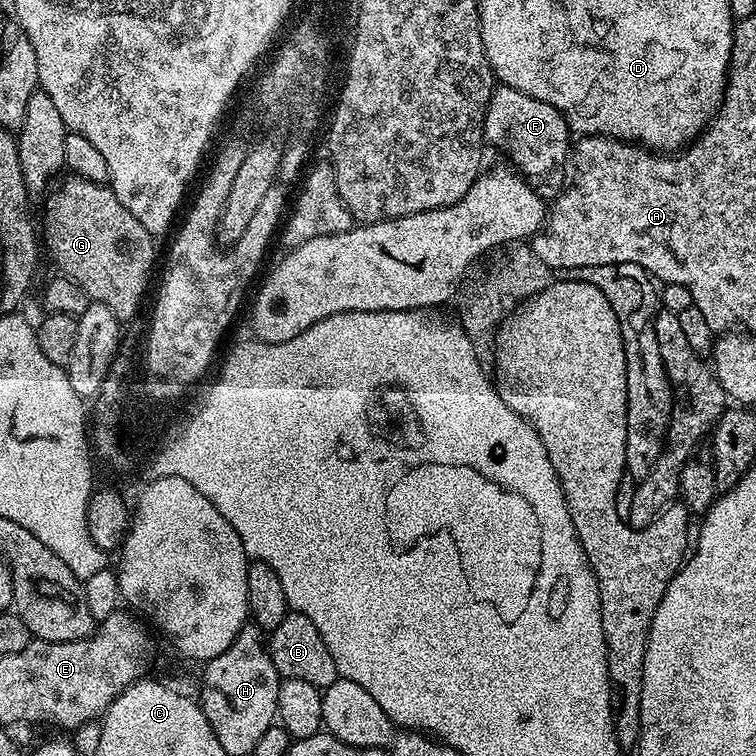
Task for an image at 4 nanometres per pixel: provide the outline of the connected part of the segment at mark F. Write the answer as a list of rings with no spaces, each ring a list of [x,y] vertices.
[[[503,86],[493,87],[492,97],[488,103],[488,112],[484,115],[484,134],[489,145],[501,148],[509,156],[511,167],[523,176],[527,184],[534,188],[543,189],[544,176],[550,172],[550,164],[559,158],[560,152],[567,151],[570,144],[570,129],[566,118],[550,102],[536,100],[533,96],[527,96],[525,92],[519,92],[513,88]]]

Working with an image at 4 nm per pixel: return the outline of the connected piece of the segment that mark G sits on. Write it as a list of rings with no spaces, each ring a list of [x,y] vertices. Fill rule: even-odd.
[[[75,174],[69,175],[56,190],[47,195],[42,220],[42,244],[47,257],[54,260],[63,275],[78,281],[91,301],[108,305],[122,322],[132,319],[148,288],[150,274],[156,258],[153,235],[142,226],[130,210],[122,204],[109,185],[94,183]]]

